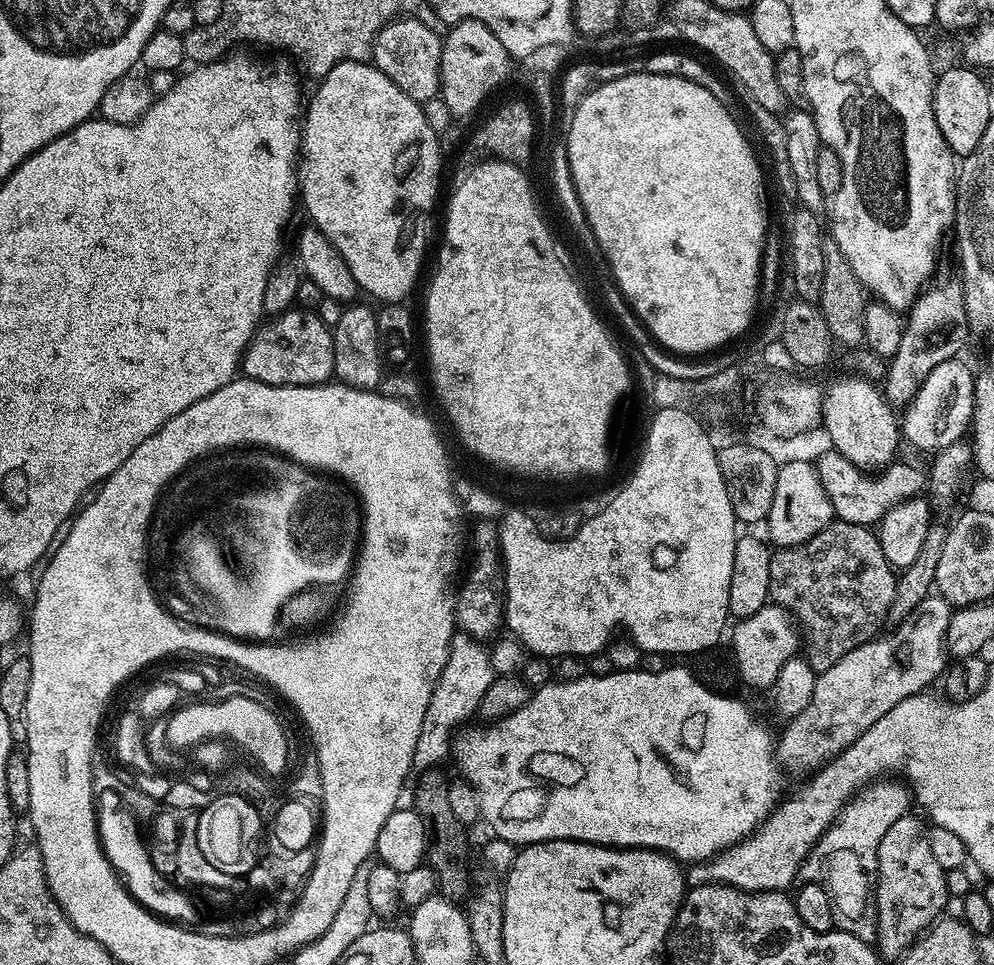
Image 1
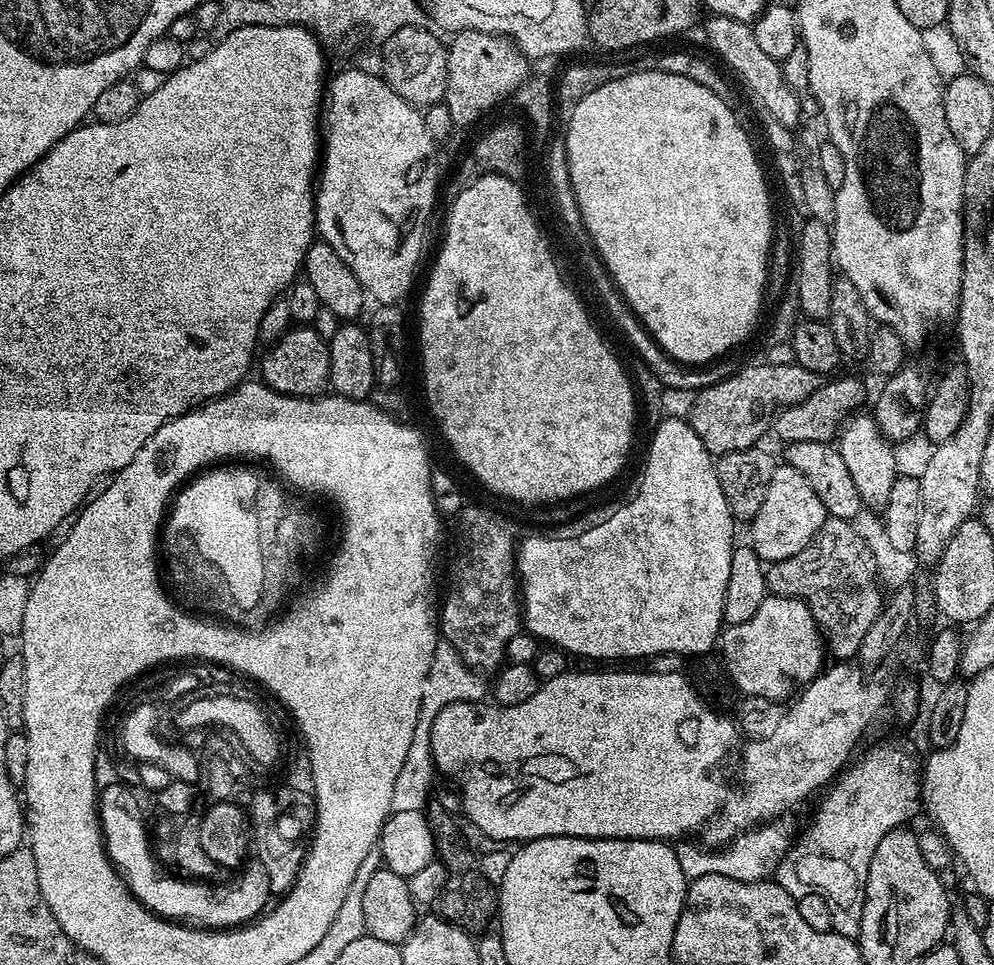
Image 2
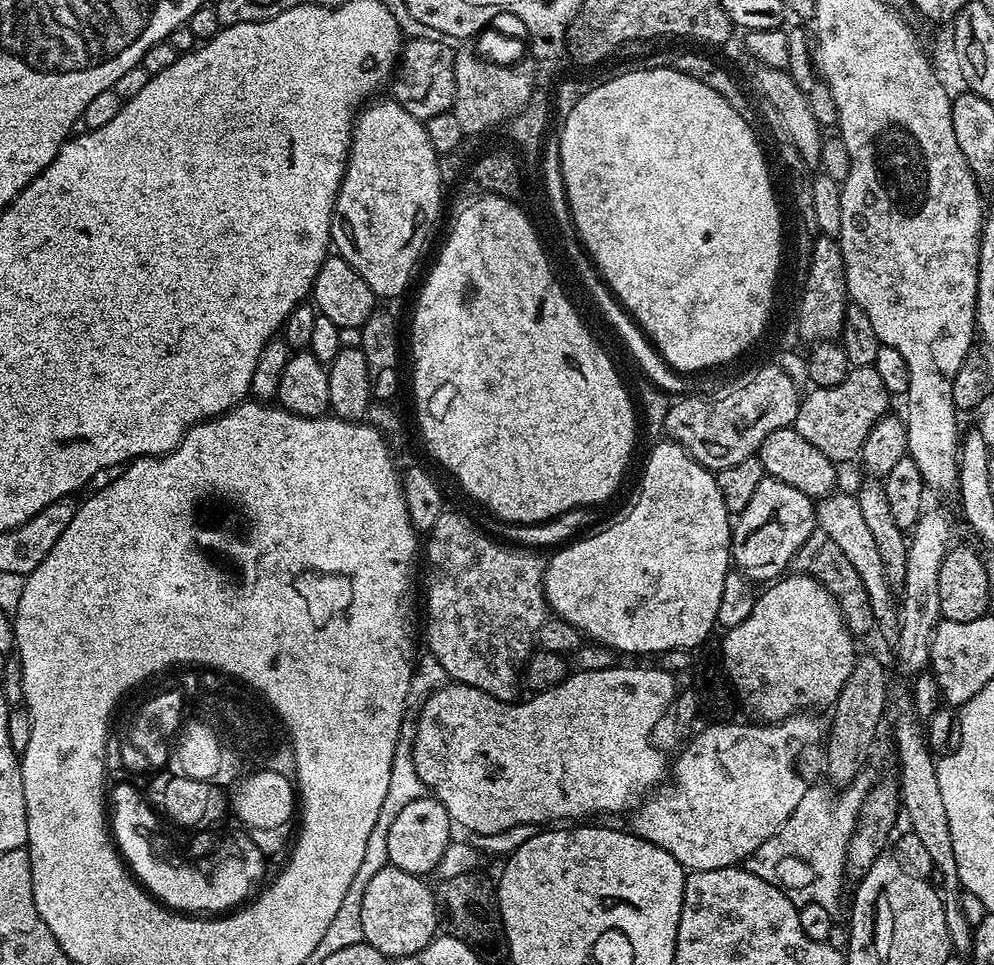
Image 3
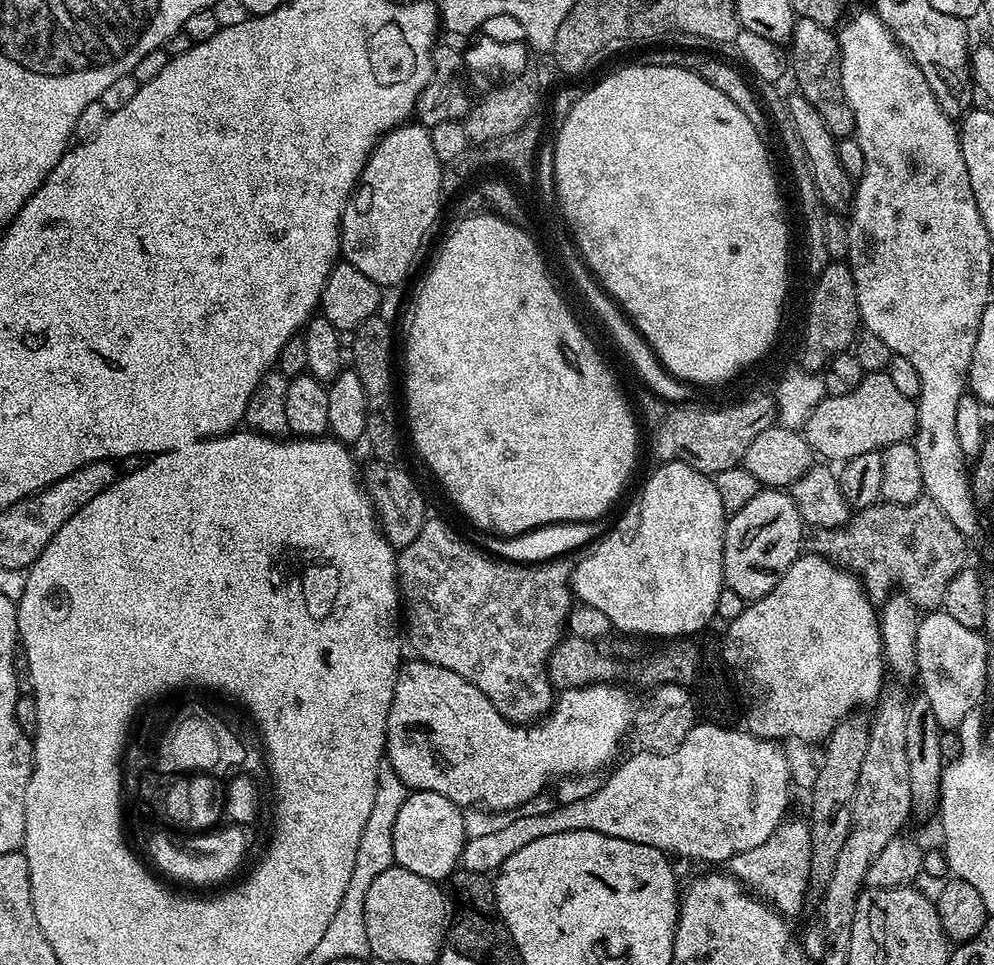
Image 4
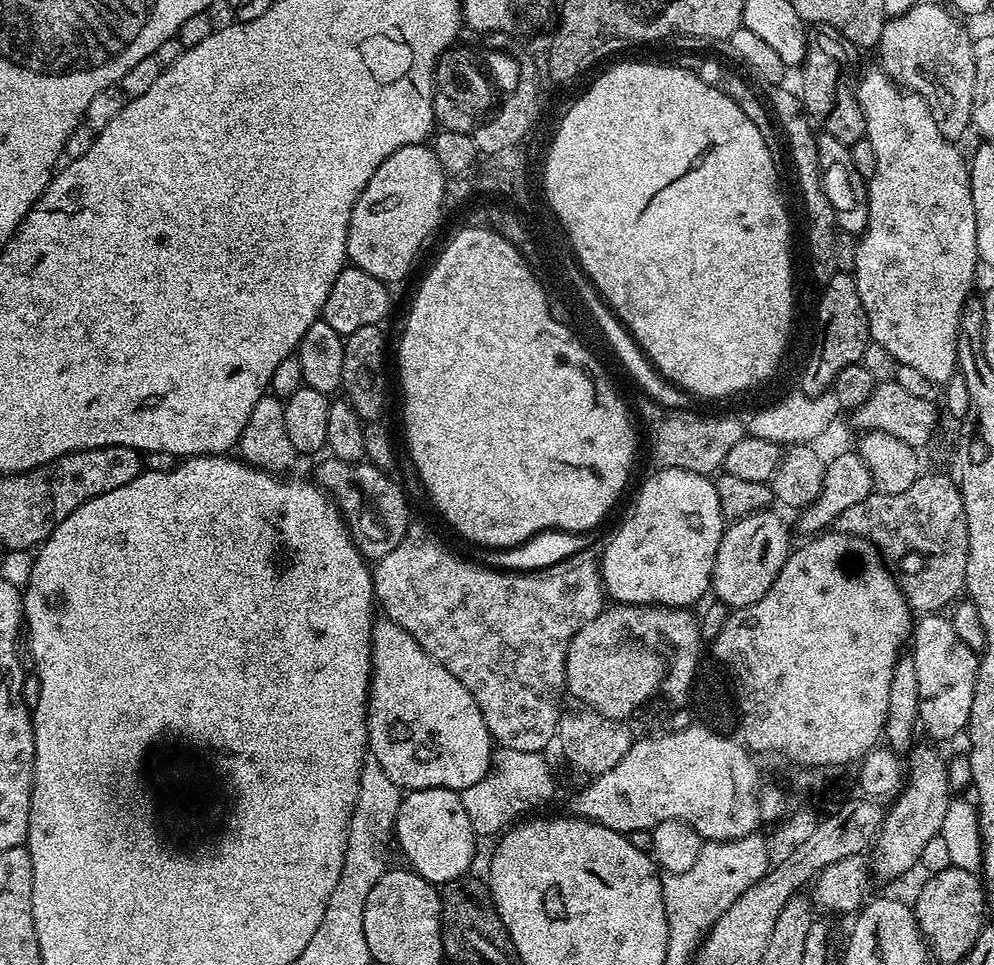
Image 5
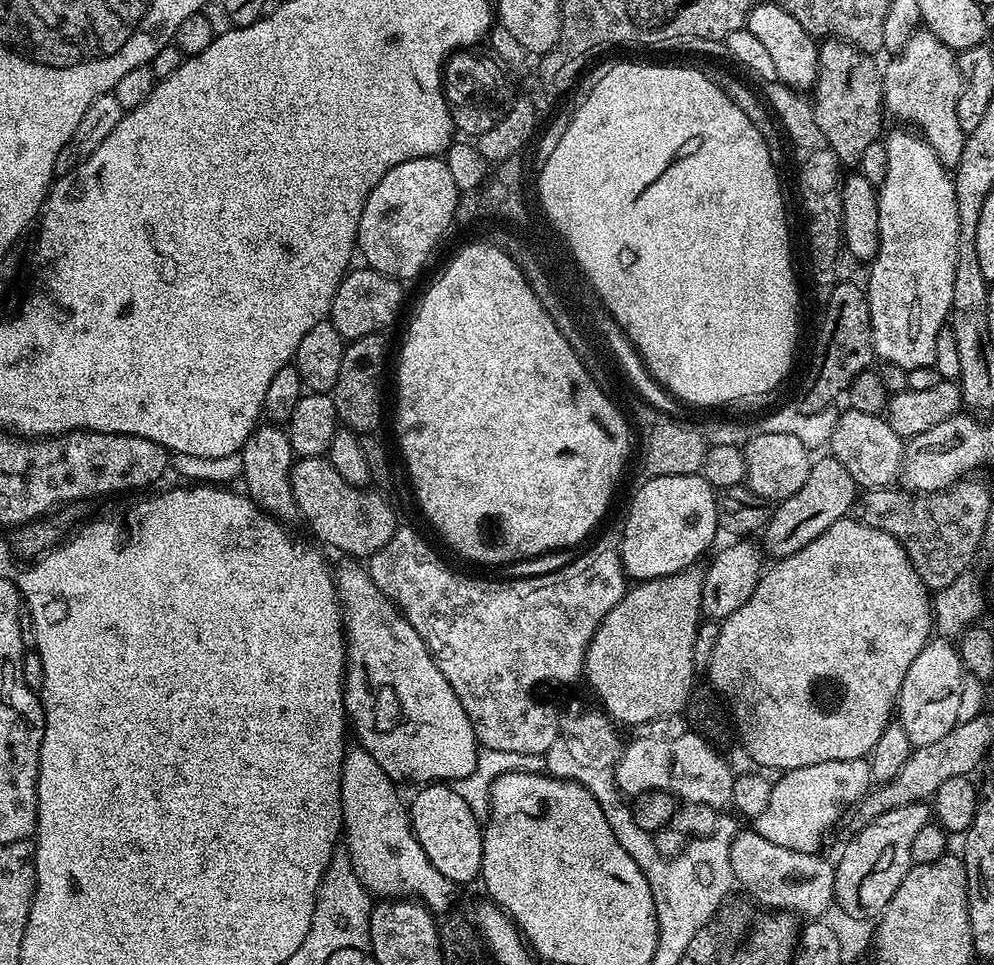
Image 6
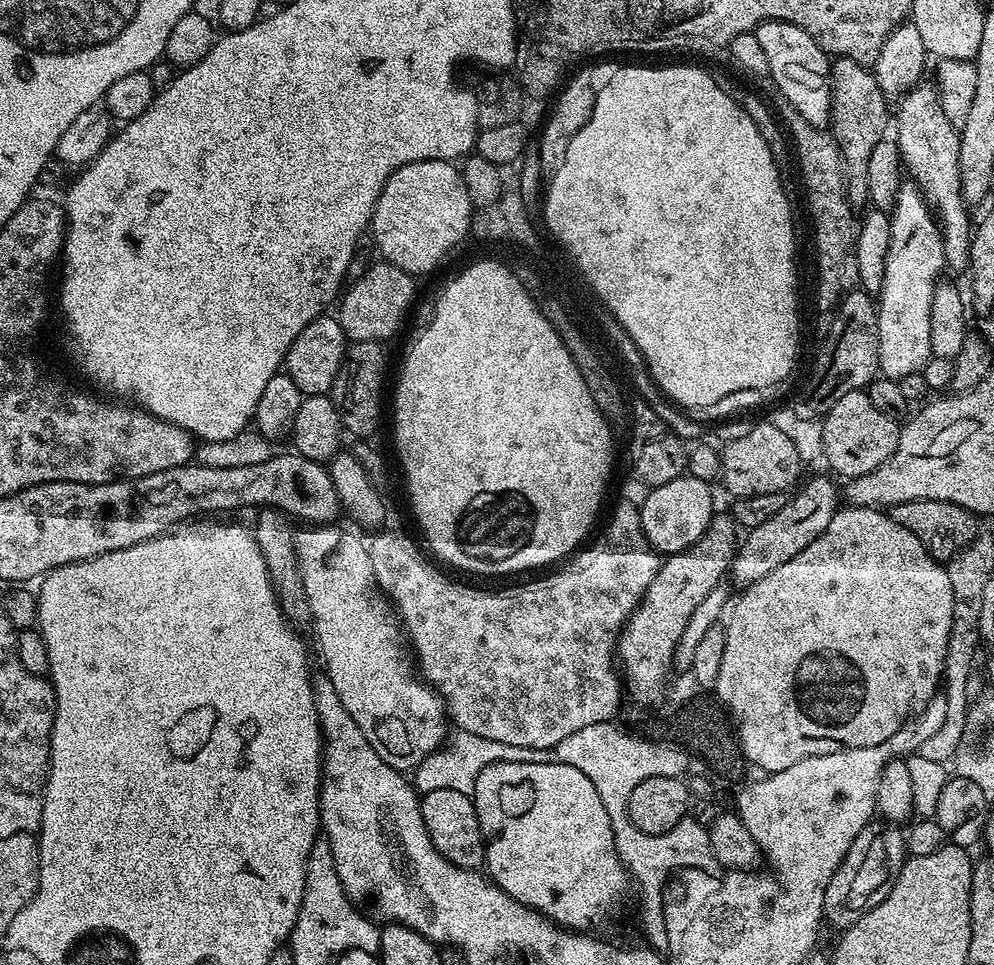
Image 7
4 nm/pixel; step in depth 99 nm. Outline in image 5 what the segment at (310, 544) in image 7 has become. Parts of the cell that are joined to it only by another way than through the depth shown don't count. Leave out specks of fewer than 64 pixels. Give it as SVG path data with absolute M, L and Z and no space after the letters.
M387 618L377 619L372 626L372 681L368 683L368 751L371 759L378 761L382 770L386 770L386 778L390 778L390 782L394 782L402 790L417 788L463 790L474 786L476 782L481 782L493 769L494 741L478 710L478 702L474 702L474 694L470 694L470 690L466 690L466 686L462 686L462 682L458 682L458 678L454 678L454 674L450 674L446 666L442 666L433 656L426 654L426 650L418 646L418 642L401 624Z

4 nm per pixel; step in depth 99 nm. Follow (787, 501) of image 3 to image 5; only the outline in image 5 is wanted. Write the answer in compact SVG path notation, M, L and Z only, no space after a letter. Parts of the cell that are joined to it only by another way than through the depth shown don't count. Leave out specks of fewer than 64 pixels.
M765 510L733 521L722 536L711 572L711 593L719 603L735 610L758 602L773 585L792 550L785 522L774 510Z

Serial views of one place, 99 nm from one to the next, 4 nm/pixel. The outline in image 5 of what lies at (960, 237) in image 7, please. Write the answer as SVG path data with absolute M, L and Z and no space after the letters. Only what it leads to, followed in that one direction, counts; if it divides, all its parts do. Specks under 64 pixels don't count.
M917 2L902 15L885 19L878 45L879 67L900 87L917 92L926 106L930 106L930 114L934 114L938 130L942 130L947 140L956 142L964 131L972 128L977 72L973 37L968 37L967 30L959 24L961 21L945 8L940 4Z

